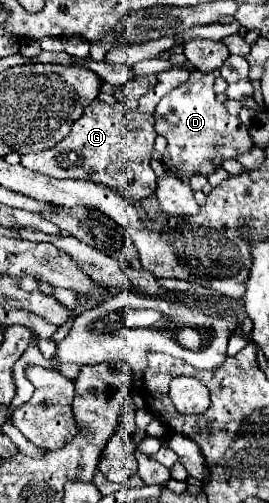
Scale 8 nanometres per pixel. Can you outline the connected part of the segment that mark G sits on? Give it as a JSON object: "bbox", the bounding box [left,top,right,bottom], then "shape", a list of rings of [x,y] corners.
{"bbox":[22,64,190,200],"shape":[[[172,64],[168,72],[160,72],[158,86],[154,86],[140,100],[140,106],[136,108],[136,112],[130,112],[120,102],[106,104],[106,102],[94,100],[90,106],[86,106],[82,118],[74,122],[70,134],[62,142],[58,142],[58,146],[52,146],[50,150],[44,150],[38,154],[22,156],[22,164],[50,178],[90,180],[94,184],[120,190],[122,196],[132,196],[138,200],[154,194],[156,176],[150,168],[150,154],[154,150],[154,140],[156,140],[154,106],[156,106],[156,100],[160,100],[166,92],[180,86],[188,78],[188,74],[190,70],[186,64]]]}

